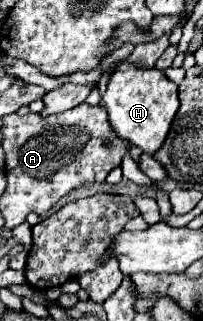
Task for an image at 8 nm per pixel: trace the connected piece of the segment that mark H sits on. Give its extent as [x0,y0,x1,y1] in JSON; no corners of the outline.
[103,63,179,155]

